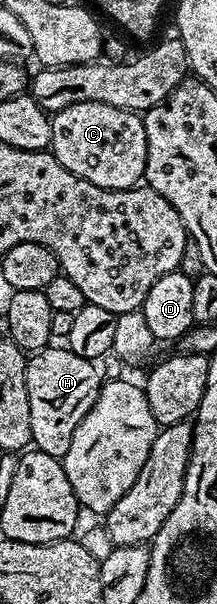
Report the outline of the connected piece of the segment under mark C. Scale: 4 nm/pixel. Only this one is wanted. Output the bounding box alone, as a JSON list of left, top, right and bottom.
[49,101,147,191]

